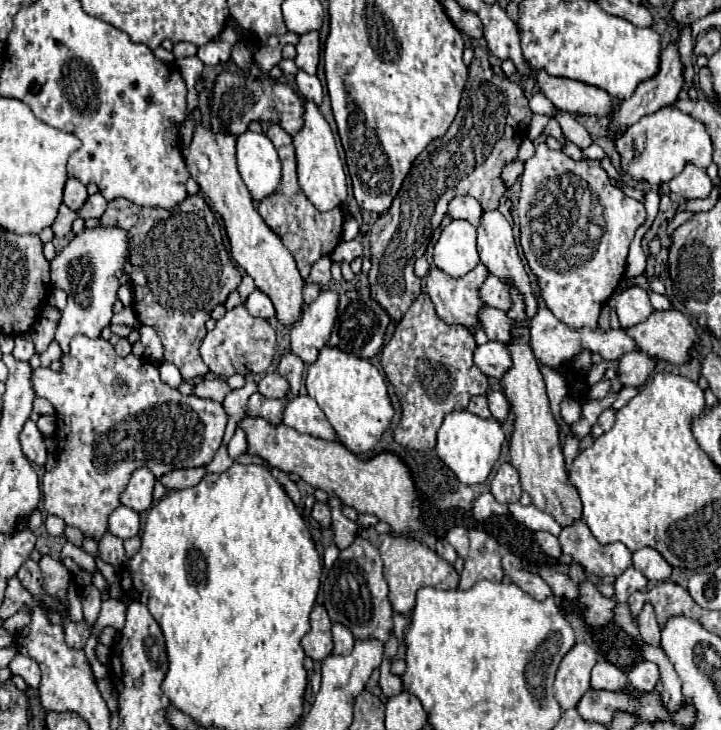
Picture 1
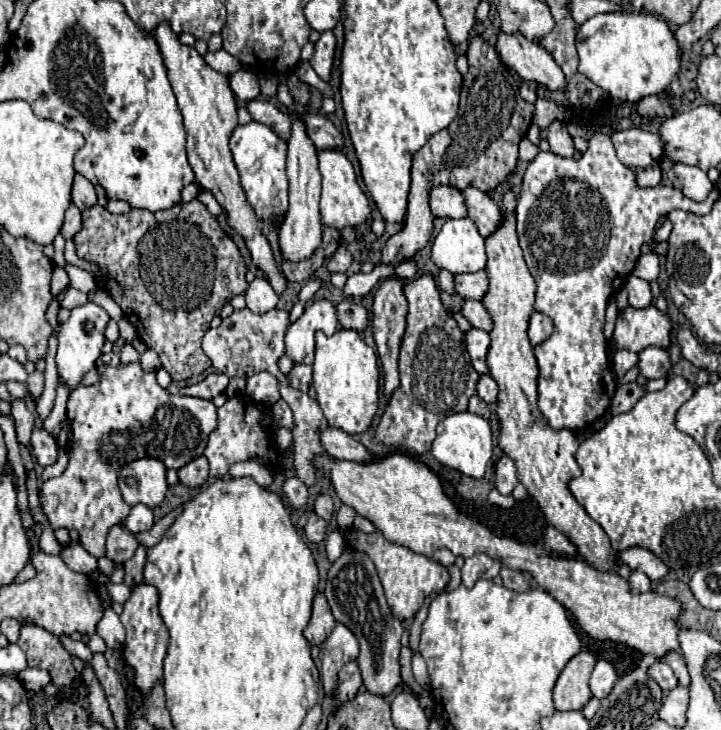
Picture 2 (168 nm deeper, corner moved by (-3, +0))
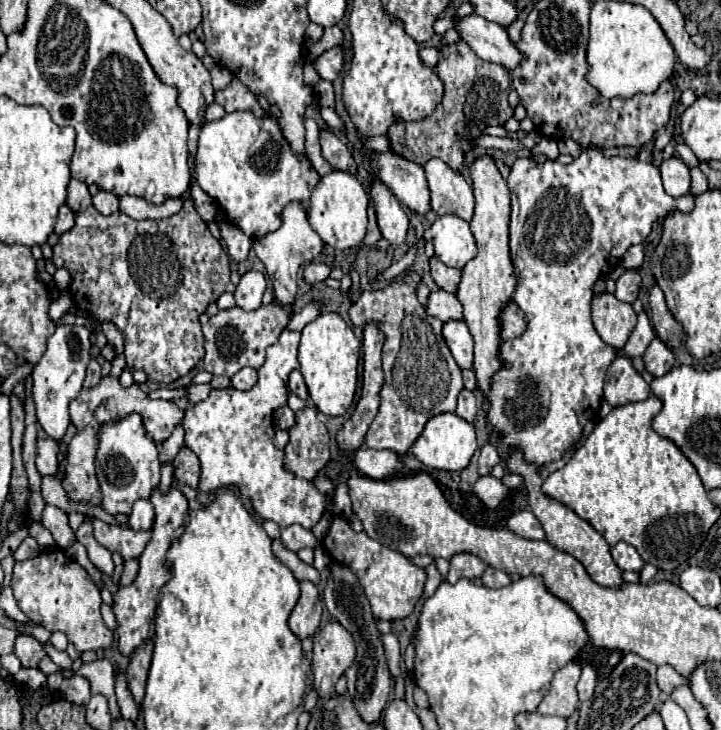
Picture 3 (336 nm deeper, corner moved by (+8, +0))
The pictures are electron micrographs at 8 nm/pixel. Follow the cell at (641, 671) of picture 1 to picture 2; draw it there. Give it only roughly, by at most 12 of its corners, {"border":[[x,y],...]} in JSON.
{"border":[[664,662],[648,668],[664,692],[678,684],[672,668]]}

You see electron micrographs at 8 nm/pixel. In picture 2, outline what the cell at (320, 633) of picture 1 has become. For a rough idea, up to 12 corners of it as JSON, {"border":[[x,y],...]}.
{"border":[[324,594],[314,598],[312,620],[304,636],[322,646],[336,620]]}

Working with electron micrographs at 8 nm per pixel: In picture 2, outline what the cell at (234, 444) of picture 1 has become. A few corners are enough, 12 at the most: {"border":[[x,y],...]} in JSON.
{"border":[[283,427],[275,430],[275,444],[280,450],[288,448],[292,433]]}

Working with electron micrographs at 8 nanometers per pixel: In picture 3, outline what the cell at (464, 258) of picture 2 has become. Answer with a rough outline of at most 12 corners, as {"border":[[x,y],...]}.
{"border":[[437,218],[427,230],[439,260],[459,270],[477,254],[469,222]]}

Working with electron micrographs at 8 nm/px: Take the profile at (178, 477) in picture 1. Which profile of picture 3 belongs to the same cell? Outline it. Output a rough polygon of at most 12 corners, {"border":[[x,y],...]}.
{"border":[[181,448],[175,478],[191,488],[199,484],[199,458]]}

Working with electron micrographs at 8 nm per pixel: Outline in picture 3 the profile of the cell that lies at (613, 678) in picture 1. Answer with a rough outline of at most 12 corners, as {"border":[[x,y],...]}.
{"border":[[583,666],[577,682],[579,700],[589,700],[597,684],[591,666]]}

